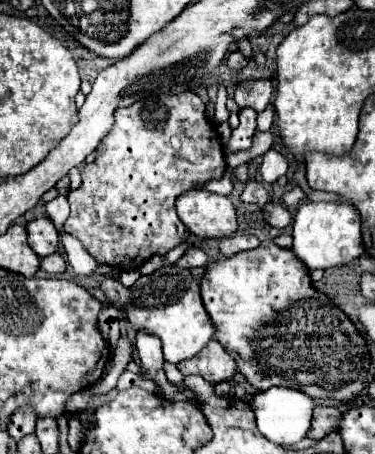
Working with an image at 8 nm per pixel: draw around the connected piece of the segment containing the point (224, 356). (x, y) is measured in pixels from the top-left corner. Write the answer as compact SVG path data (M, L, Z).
M210 340L208 346L202 350L202 354L198 354L192 360L180 362L178 370L188 376L188 374L200 374L202 378L206 378L212 384L220 384L230 380L238 366L236 360L218 344L218 340Z

